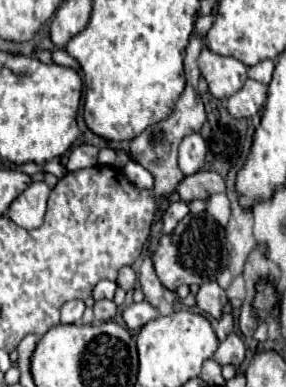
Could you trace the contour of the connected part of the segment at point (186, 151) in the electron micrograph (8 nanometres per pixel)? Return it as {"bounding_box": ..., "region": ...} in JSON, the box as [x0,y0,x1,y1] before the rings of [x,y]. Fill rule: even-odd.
{"bounding_box":[179,134,207,176],"region":[[[191,134],[181,142],[181,146],[179,146],[179,168],[183,170],[185,176],[197,174],[203,168],[205,152],[207,152],[207,144],[201,138],[201,134]]]}

